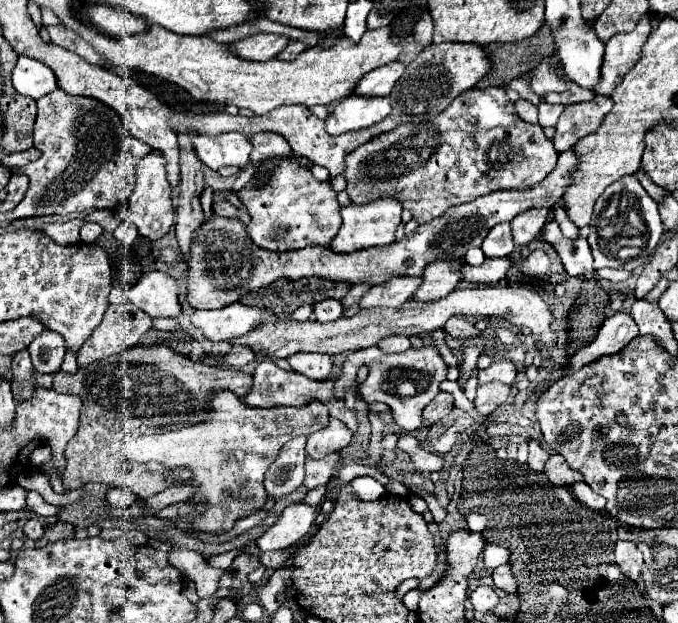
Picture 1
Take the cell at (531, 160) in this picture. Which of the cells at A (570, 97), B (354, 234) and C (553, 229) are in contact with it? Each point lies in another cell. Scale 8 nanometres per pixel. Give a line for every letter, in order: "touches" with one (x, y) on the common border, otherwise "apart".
A: apart
B: touches (380, 198)
C: apart

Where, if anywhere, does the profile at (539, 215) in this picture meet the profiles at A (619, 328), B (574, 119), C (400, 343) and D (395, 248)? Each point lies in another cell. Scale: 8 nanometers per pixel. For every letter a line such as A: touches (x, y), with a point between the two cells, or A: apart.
A: apart
B: apart
C: apart
D: touches (528, 210)

